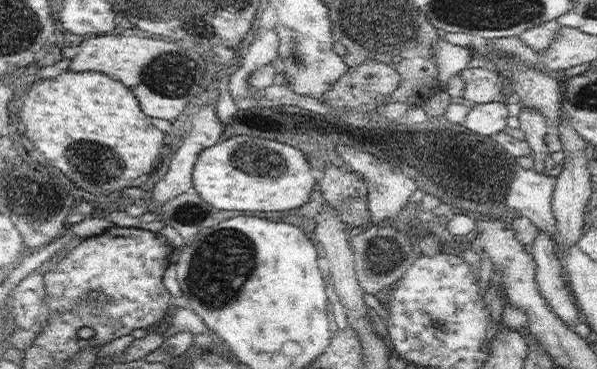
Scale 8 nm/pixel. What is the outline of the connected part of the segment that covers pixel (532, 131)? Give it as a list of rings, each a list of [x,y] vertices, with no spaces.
[[[523,105],[519,121],[519,129],[524,132],[525,140],[532,148],[535,165],[533,169],[538,173],[544,174],[544,158],[550,154],[545,141],[545,137],[550,130],[550,127],[546,125],[546,116],[538,108],[530,108],[530,106]]]

